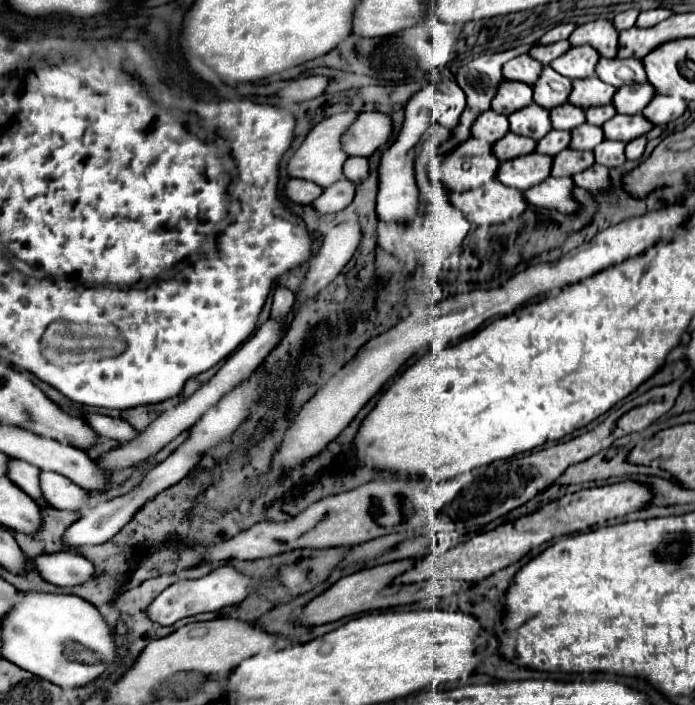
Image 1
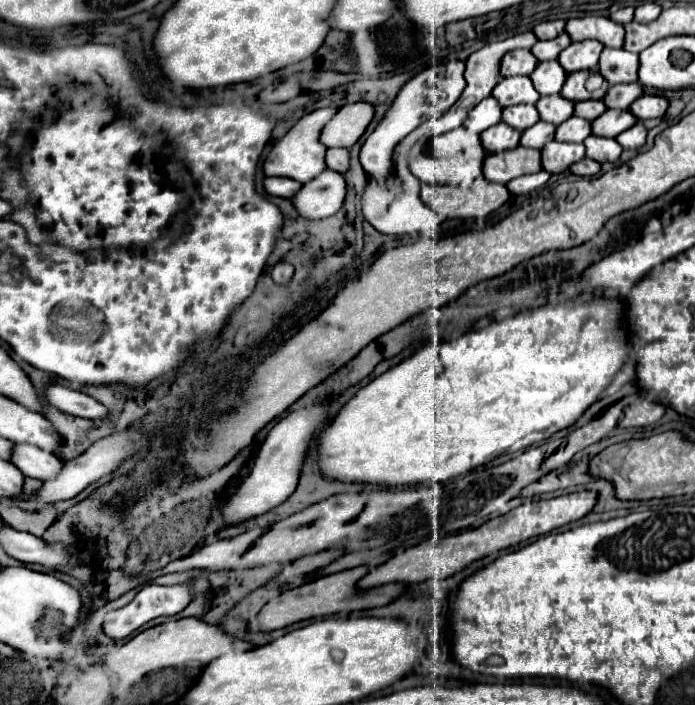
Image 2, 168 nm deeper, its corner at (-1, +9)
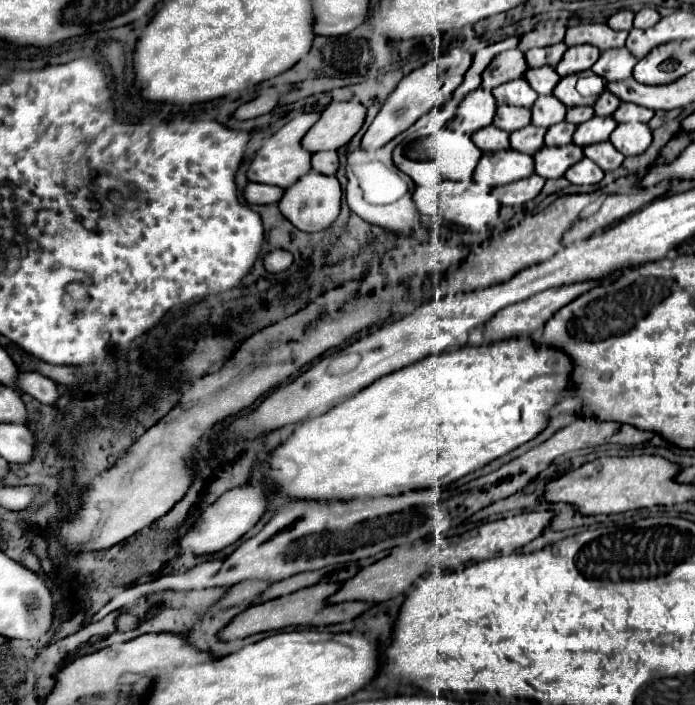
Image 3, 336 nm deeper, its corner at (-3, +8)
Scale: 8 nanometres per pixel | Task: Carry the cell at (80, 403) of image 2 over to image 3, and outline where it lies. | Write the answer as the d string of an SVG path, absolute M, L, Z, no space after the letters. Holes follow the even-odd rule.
M20 372L20 392L34 396L42 404L56 404L60 398L60 390L56 382L38 374L38 372Z

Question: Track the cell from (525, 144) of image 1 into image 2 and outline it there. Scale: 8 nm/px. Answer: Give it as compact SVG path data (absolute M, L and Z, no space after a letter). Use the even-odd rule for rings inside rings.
M496 123L490 129L486 129L480 135L480 141L488 153L494 151L504 151L504 149L514 149L518 147L520 141L520 131L508 127L506 123Z

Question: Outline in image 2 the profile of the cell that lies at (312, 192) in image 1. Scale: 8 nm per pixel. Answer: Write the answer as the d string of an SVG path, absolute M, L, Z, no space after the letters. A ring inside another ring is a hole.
M266 177L262 185L264 185L264 191L266 191L268 195L284 197L284 199L290 199L290 197L302 187L298 181L284 179L284 177Z

